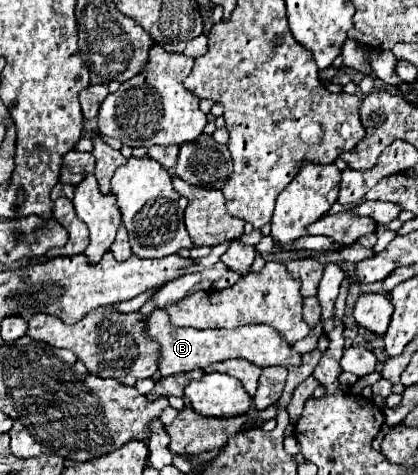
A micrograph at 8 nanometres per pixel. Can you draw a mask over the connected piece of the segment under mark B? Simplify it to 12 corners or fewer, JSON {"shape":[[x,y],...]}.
{"shape":[[148,318],[160,342],[160,374],[242,358],[300,366],[302,356],[272,326],[194,330]]}

